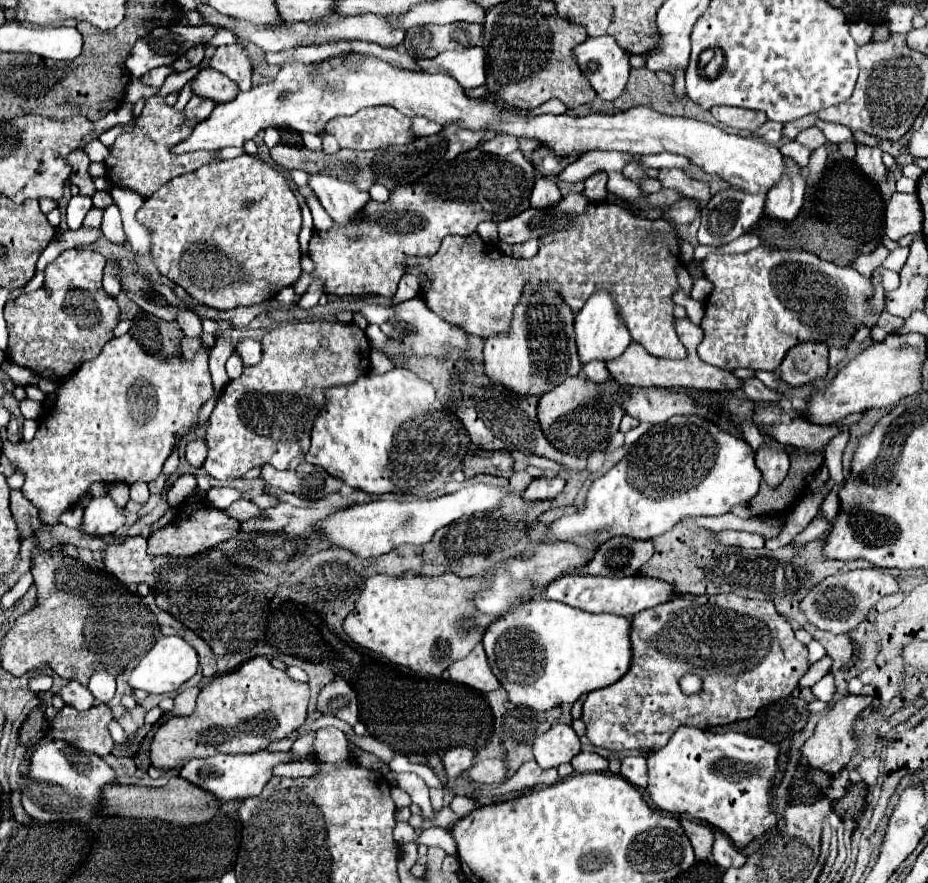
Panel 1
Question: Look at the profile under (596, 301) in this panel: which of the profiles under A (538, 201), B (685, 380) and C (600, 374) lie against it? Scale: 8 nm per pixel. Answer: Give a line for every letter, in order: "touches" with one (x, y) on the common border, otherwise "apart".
A: apart
B: touches (619, 355)
C: touches (594, 359)

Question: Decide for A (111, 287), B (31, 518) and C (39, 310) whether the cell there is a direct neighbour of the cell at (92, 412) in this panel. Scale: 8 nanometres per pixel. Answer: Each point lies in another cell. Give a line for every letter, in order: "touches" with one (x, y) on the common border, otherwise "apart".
A: apart
B: touches (34, 506)
C: touches (94, 355)

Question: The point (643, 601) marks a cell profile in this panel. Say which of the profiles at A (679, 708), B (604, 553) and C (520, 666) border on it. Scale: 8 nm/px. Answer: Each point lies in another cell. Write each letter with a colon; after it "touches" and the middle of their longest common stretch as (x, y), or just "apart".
A: touches (651, 607)
B: touches (607, 575)
C: touches (584, 609)

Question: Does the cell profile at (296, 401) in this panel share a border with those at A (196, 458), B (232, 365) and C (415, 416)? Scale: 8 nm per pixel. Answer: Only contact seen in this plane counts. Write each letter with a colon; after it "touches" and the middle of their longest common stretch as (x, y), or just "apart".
A: touches (206, 452)
B: touches (240, 375)
C: touches (323, 404)

